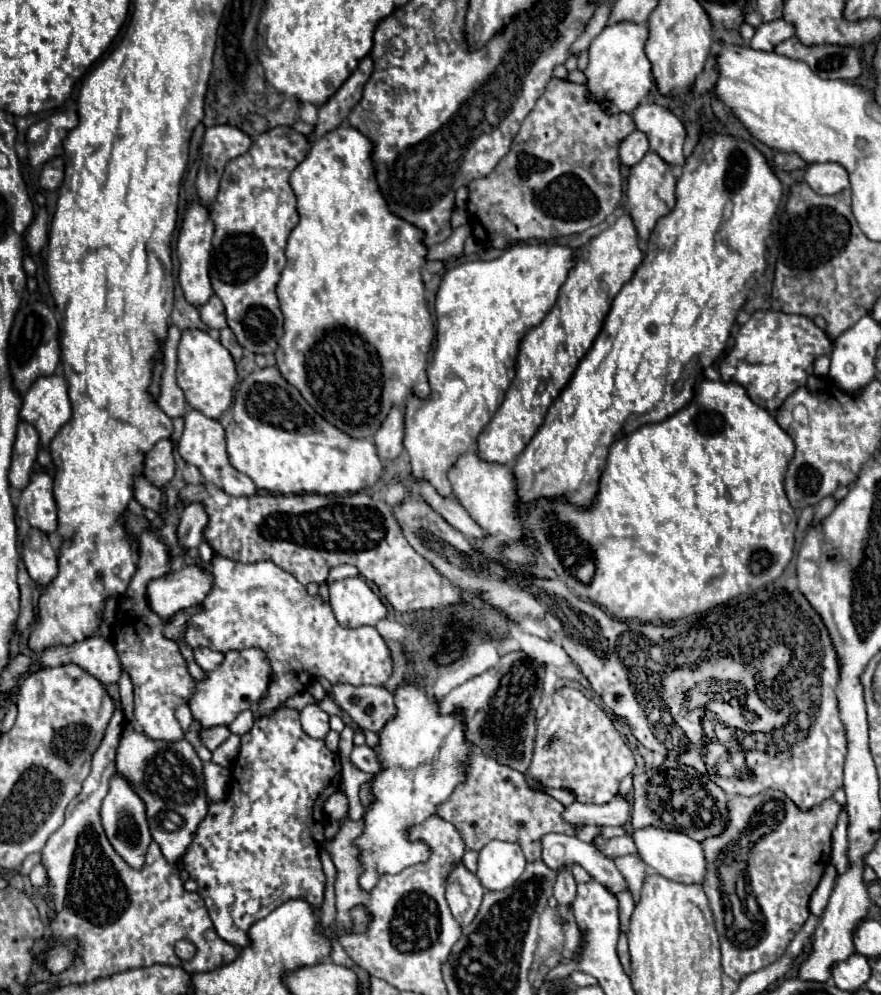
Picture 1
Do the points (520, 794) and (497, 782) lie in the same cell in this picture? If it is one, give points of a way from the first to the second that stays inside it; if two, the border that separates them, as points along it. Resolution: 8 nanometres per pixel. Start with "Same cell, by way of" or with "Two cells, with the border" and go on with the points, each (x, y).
Same cell, by way of (509, 802)

